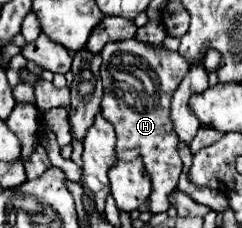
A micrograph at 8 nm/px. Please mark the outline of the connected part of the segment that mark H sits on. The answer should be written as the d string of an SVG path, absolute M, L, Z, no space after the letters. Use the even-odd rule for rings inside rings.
M136 37L120 43L106 43L102 49L100 77L104 83L102 115L114 125L116 131L116 155L122 161L142 157L144 167L152 179L150 211L166 211L168 193L176 189L182 173L182 161L178 157L176 133L172 131L170 99L182 77L188 73L190 63L176 51L164 47L148 47Z

